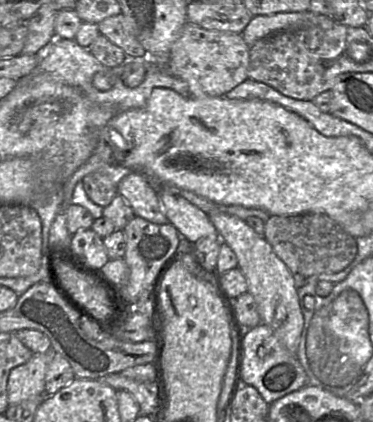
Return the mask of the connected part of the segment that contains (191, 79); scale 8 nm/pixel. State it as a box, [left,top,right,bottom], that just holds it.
[165,22,249,98]

